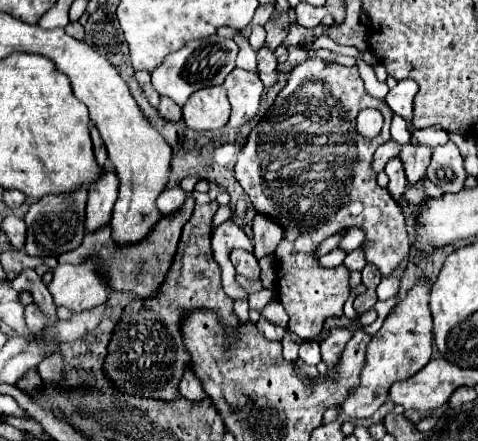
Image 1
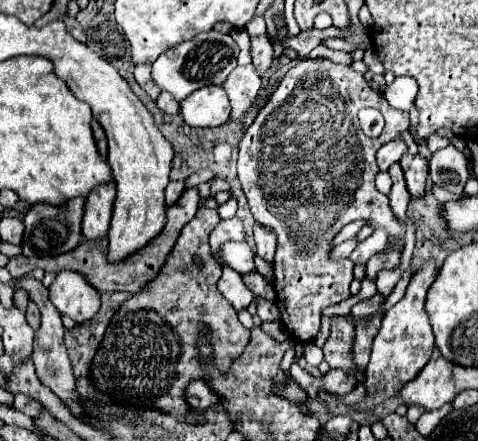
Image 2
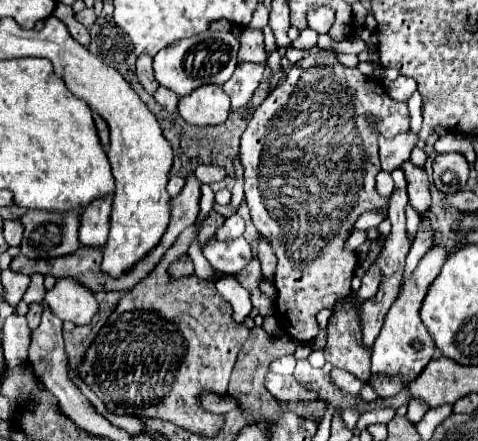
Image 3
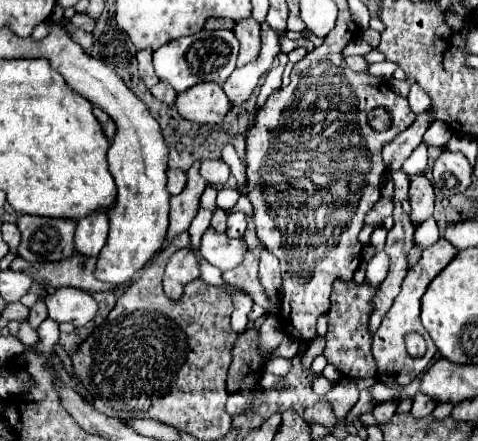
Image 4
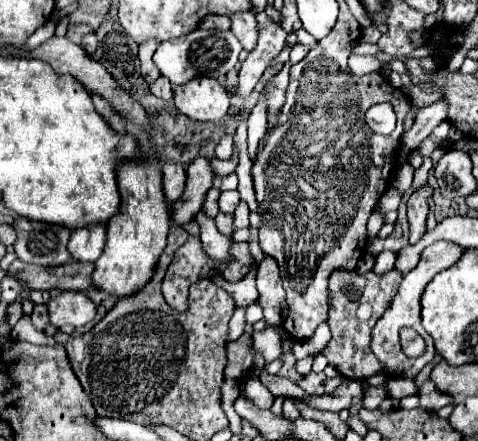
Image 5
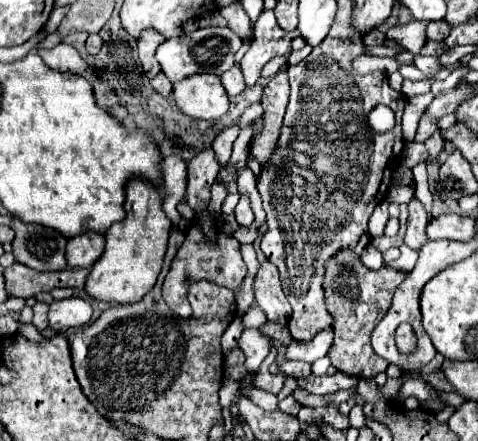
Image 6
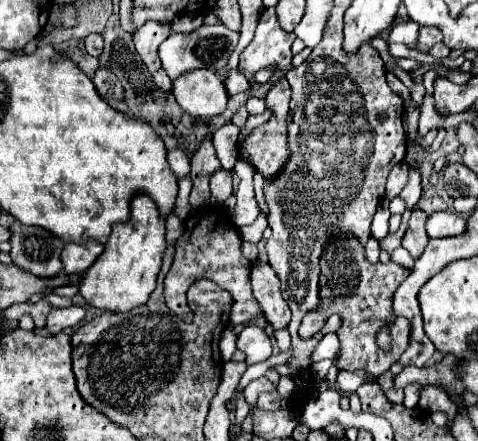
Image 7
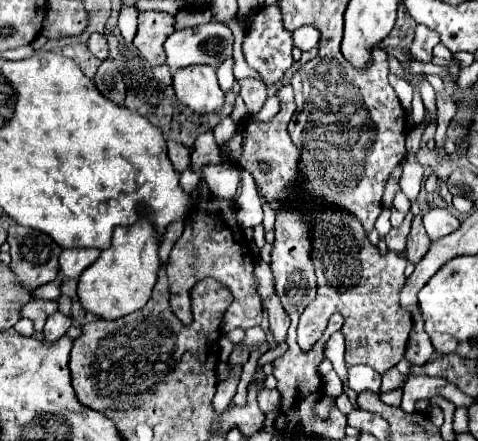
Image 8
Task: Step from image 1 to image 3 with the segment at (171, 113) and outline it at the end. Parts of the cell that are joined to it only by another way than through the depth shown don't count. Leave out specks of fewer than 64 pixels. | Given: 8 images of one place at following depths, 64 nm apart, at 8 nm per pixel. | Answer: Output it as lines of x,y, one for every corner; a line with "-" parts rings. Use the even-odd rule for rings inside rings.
160,86
160,88
154,92
154,98
156,98
156,102
158,102
160,106
164,106
168,112
176,112
176,108
178,108
178,96
176,96
172,90

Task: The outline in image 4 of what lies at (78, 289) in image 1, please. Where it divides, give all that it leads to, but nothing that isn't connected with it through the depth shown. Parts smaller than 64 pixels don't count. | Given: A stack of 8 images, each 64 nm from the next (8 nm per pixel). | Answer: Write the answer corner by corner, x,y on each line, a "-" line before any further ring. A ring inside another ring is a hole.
56,288
54,294
48,294
44,302
50,318
56,322
72,322
76,328
88,324
98,312
96,300
78,288

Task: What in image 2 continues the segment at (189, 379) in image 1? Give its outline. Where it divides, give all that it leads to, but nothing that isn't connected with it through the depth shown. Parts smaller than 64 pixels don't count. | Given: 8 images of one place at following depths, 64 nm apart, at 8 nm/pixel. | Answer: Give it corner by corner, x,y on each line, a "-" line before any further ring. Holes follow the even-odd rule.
192,380
186,388
186,400
192,408
208,408
210,404
216,404
218,398
212,390
208,390
208,384
204,380

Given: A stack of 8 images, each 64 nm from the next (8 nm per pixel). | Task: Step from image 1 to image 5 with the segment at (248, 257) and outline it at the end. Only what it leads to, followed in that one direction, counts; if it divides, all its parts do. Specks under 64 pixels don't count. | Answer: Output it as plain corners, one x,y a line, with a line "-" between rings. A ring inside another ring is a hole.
200,211
195,216
194,220
200,224
201,234
200,239
202,248
208,256
212,256
212,260
218,262
228,262
230,260
230,248
234,244
232,237
227,237
221,234
214,223
214,219
209,218

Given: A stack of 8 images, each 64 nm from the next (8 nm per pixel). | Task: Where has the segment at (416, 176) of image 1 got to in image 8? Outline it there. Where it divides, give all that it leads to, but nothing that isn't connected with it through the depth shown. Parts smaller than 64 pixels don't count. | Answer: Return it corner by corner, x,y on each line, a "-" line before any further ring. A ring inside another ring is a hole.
414,216
412,218
412,230
410,230
408,240
406,240
406,256
408,256
408,260
418,264
422,260
422,256
428,252
428,246
430,246
430,240
428,240
428,236
424,232
422,216

